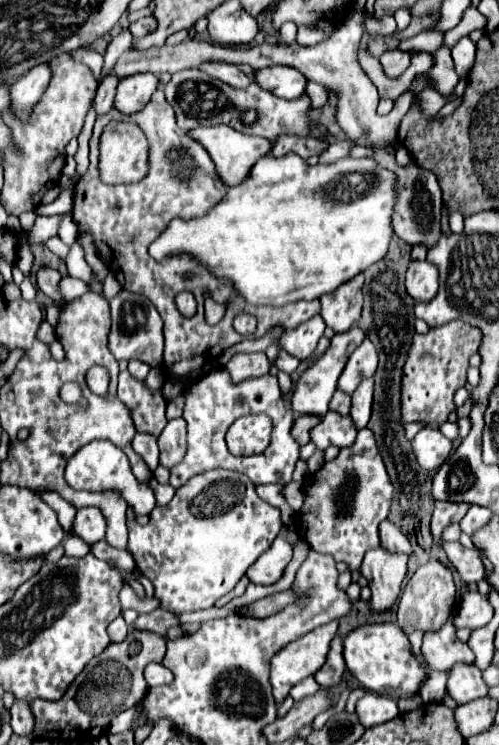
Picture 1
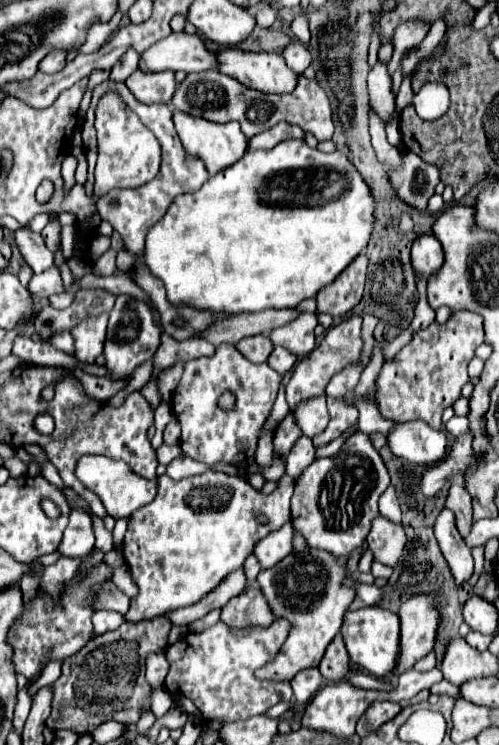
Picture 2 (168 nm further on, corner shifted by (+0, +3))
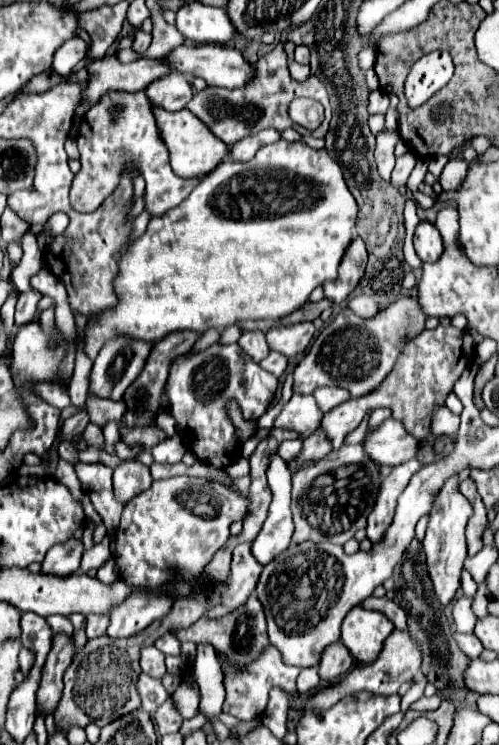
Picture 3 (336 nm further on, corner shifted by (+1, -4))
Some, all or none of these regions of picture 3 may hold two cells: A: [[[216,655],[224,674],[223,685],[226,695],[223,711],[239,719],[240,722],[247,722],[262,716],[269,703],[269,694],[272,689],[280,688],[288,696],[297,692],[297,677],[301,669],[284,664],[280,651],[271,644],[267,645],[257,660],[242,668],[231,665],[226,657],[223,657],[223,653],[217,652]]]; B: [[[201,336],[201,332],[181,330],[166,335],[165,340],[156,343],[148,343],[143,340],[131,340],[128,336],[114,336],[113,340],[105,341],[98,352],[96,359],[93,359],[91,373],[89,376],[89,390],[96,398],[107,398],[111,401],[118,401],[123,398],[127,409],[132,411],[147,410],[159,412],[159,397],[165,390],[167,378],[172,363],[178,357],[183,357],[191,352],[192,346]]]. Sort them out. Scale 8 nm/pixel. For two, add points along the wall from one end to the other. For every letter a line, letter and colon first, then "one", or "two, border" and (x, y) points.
A: one
B: two, border (154, 343), (145, 360), (145, 364), (125, 389), (122, 394), (123, 397)

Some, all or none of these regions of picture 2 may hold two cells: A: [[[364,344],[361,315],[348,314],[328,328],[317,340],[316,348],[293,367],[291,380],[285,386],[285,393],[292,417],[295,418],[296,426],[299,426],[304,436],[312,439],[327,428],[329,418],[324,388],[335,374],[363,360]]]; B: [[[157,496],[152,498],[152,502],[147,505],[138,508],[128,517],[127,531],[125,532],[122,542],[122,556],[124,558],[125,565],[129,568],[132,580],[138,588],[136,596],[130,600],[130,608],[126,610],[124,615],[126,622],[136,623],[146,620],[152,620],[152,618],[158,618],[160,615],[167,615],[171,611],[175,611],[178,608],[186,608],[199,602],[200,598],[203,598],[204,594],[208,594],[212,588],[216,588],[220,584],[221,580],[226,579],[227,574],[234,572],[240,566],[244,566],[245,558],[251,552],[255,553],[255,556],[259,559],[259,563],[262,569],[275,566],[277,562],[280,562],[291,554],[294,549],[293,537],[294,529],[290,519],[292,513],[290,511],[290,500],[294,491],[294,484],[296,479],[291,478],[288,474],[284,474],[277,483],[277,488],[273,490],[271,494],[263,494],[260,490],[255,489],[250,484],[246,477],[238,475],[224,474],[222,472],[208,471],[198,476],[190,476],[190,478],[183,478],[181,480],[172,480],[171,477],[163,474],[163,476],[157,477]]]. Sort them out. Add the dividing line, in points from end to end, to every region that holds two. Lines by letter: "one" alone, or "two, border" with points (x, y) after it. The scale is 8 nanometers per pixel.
A: two, border (323, 395), (316, 394), (303, 398), (291, 411)
B: two, border (289, 521), (284, 522), (261, 537), (254, 544), (252, 551)

